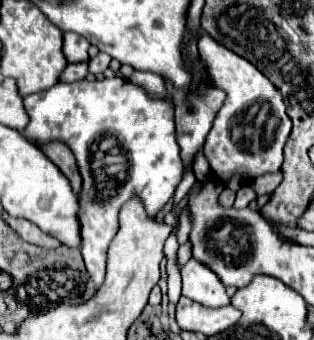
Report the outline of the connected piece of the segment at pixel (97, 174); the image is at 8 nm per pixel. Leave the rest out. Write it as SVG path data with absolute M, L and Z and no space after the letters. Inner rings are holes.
M122 77L106 79L80 79L74 83L56 83L48 91L32 93L24 97L24 107L30 115L30 123L24 135L38 145L48 145L60 141L68 145L74 153L82 179L84 191L80 195L80 229L82 229L82 257L90 279L96 287L102 287L106 277L106 251L110 241L118 231L118 211L124 201L138 195L146 205L146 211L156 217L164 203L174 195L178 183L182 181L180 167L180 147L174 133L174 105L168 99L150 97L140 85L134 85Z

